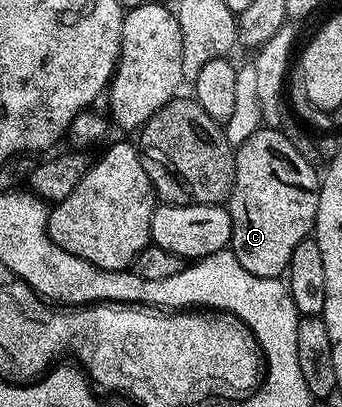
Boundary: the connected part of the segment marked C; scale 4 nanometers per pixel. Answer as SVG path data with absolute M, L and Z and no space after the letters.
M263 126L258 132L242 141L234 149L235 181L229 197L231 214L231 243L229 250L249 270L249 274L257 274L261 278L274 280L282 277L289 266L289 258L293 258L293 250L297 245L314 233L317 206L319 205L320 173L315 173L316 165L310 160L301 158L289 142L289 138L278 127Z

